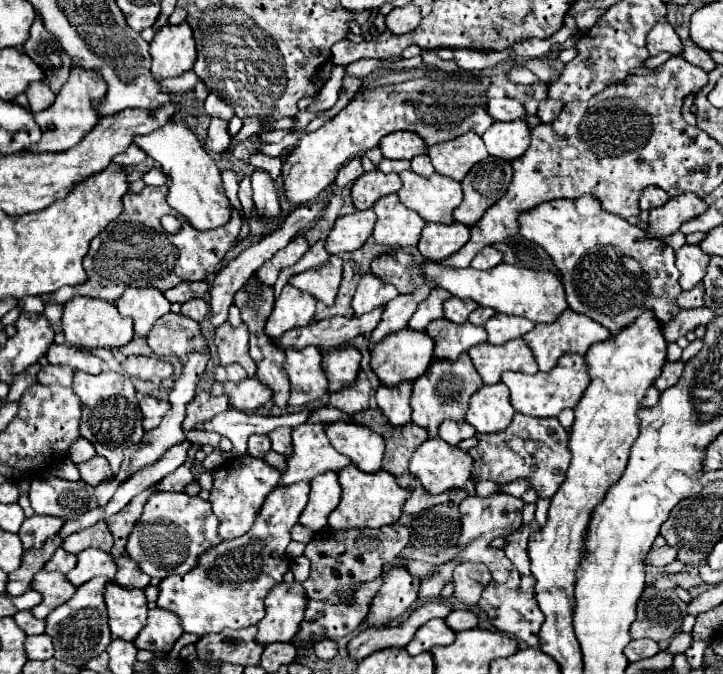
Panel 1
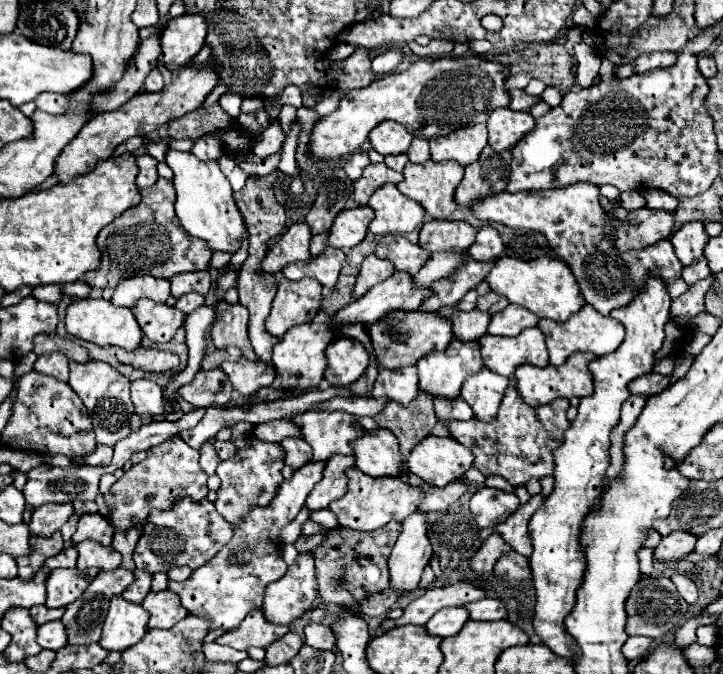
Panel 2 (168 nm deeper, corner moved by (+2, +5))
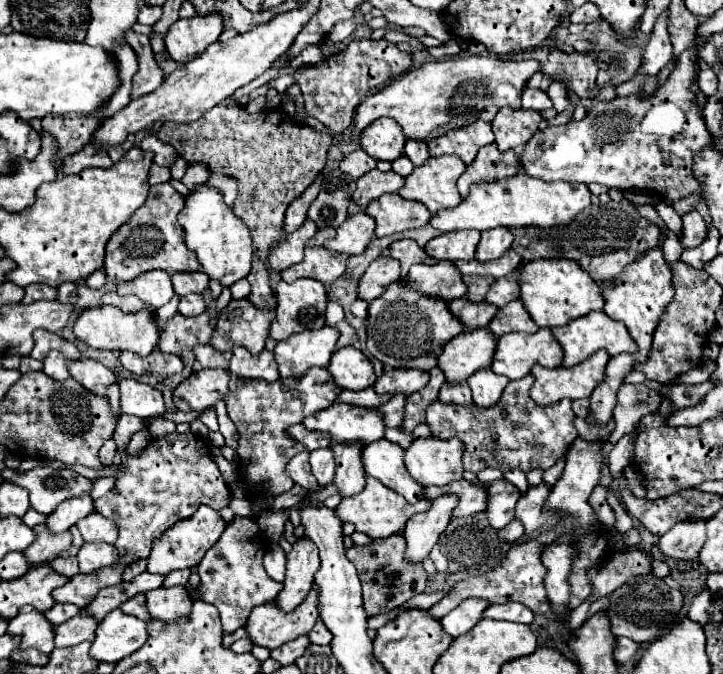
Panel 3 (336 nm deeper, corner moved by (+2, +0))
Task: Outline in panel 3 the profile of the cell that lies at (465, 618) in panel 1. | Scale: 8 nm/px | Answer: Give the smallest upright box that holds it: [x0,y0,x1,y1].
[483,603,533,623]

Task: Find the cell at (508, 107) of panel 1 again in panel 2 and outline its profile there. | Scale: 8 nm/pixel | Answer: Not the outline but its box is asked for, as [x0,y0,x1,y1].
[511,90,541,110]

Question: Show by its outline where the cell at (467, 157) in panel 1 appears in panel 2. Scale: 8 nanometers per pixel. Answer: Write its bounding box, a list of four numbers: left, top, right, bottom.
[431,124,487,166]

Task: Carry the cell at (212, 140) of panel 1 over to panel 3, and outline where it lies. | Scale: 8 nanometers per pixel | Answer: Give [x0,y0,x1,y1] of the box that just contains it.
[183,165,209,189]

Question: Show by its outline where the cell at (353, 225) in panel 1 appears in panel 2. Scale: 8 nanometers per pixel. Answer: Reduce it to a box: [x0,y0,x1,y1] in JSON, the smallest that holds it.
[327,206,375,248]

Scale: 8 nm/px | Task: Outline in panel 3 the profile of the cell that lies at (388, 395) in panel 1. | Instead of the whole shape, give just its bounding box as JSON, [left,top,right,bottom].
[373,369,429,395]

